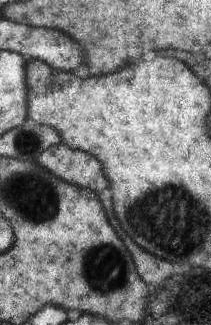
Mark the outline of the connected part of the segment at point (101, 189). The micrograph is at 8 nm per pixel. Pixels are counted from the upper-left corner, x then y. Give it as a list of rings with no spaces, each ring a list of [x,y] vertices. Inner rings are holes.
[[[60,145],[60,147],[50,147],[41,151],[34,160],[41,168],[48,170],[61,180],[76,187],[96,191],[100,201],[104,201],[104,209],[108,209],[108,217],[112,217],[112,223],[118,221],[112,209],[110,183],[96,157],[84,151]]]

